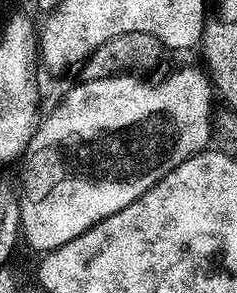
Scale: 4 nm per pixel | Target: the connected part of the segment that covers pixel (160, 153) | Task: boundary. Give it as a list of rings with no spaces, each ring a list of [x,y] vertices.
[[[183,68],[157,85],[138,78],[135,74],[116,74],[99,81],[83,80],[64,94],[63,101],[48,116],[46,113],[40,119],[21,157],[23,189],[17,192],[22,239],[38,254],[73,242],[77,234],[85,234],[109,214],[125,210],[165,174],[204,151],[213,140],[213,85],[206,71]]]

